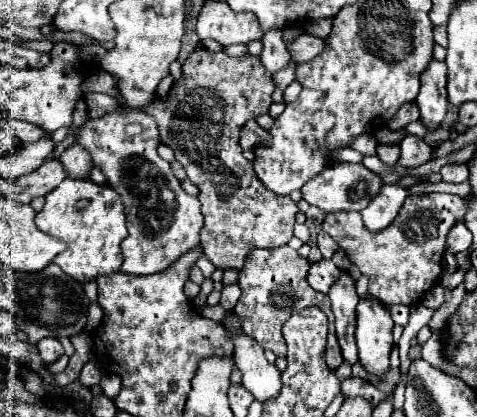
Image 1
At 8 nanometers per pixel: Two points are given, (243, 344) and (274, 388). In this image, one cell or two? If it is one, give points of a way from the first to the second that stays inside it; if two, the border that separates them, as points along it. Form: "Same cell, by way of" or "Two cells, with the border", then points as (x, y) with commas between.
Same cell, by way of (255, 369)

